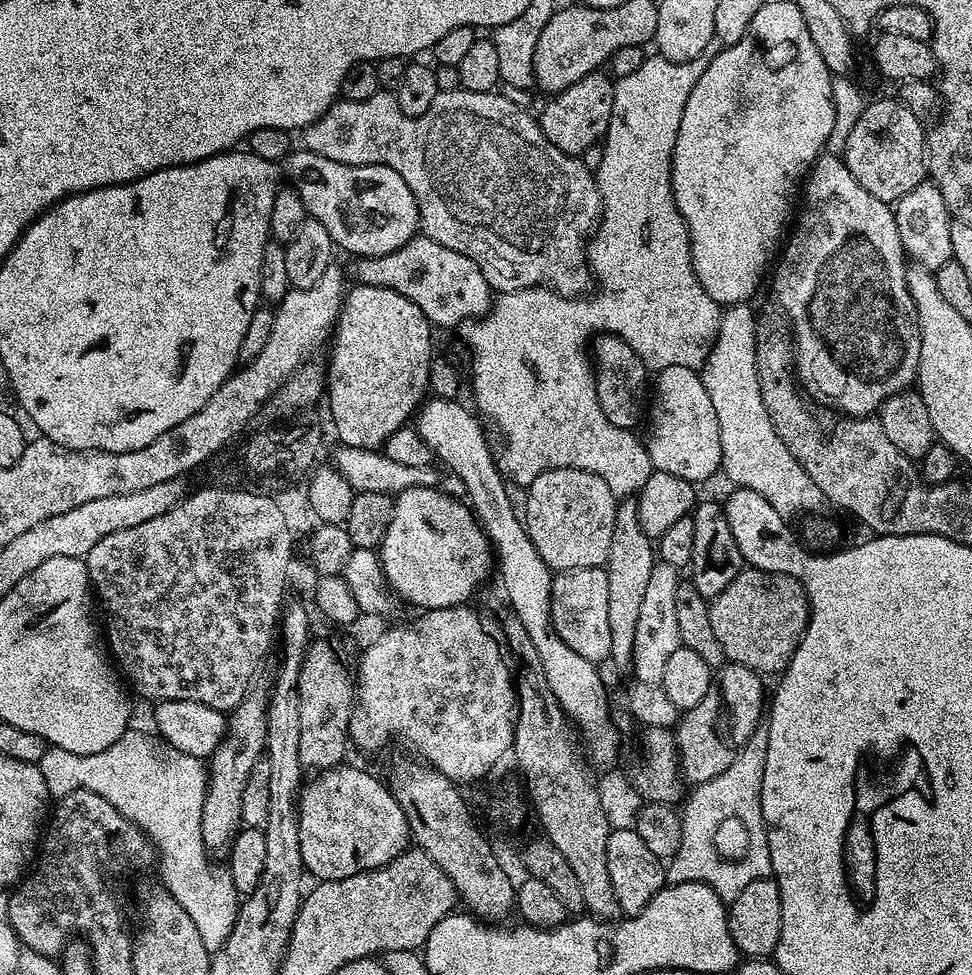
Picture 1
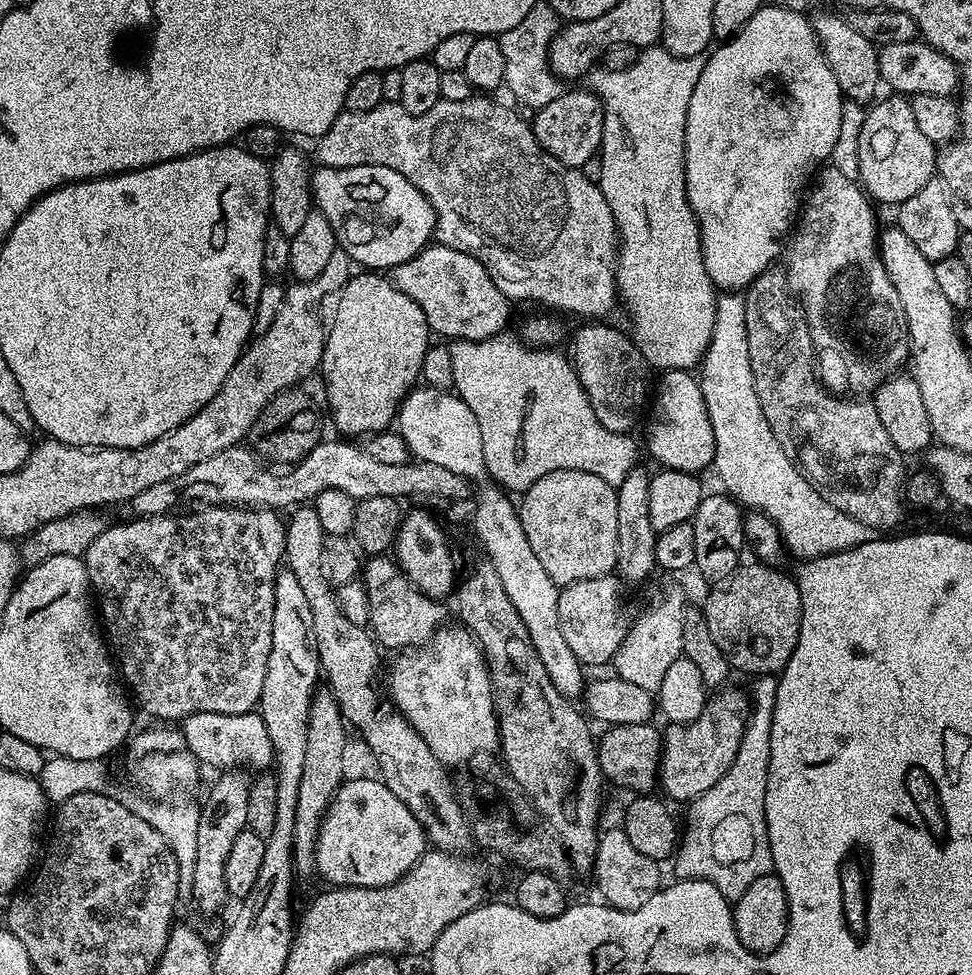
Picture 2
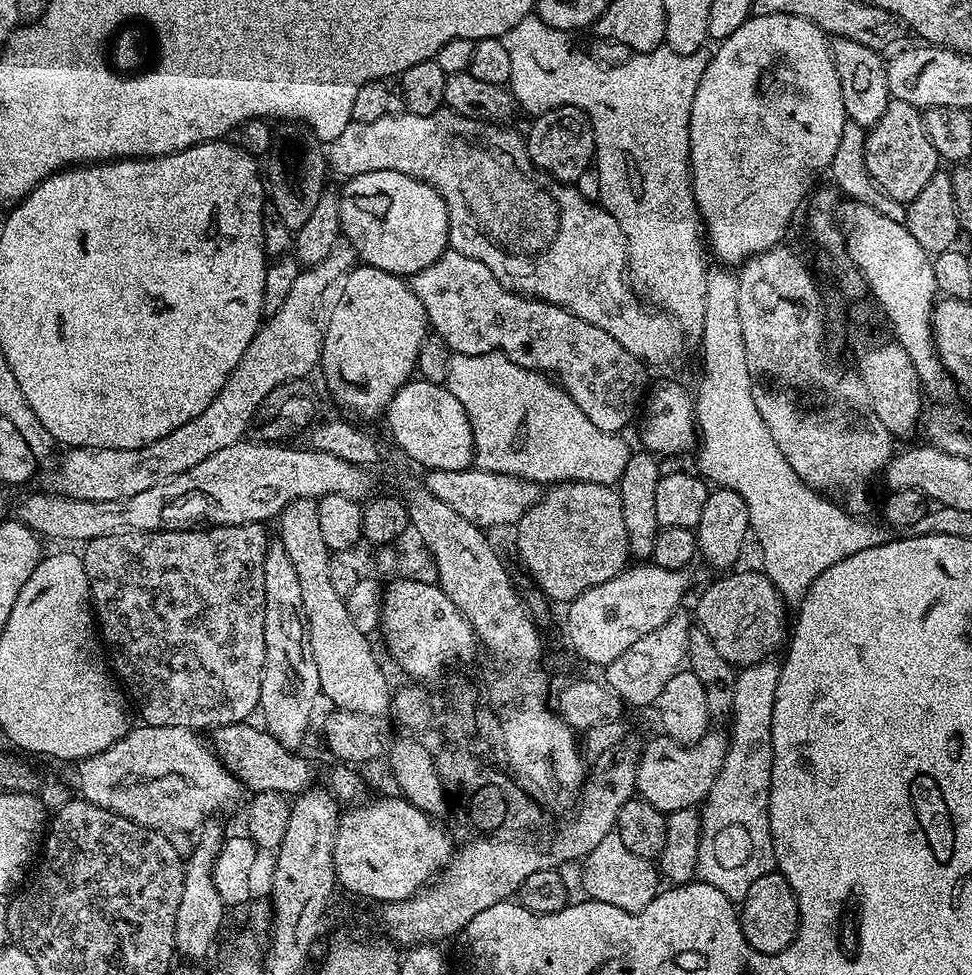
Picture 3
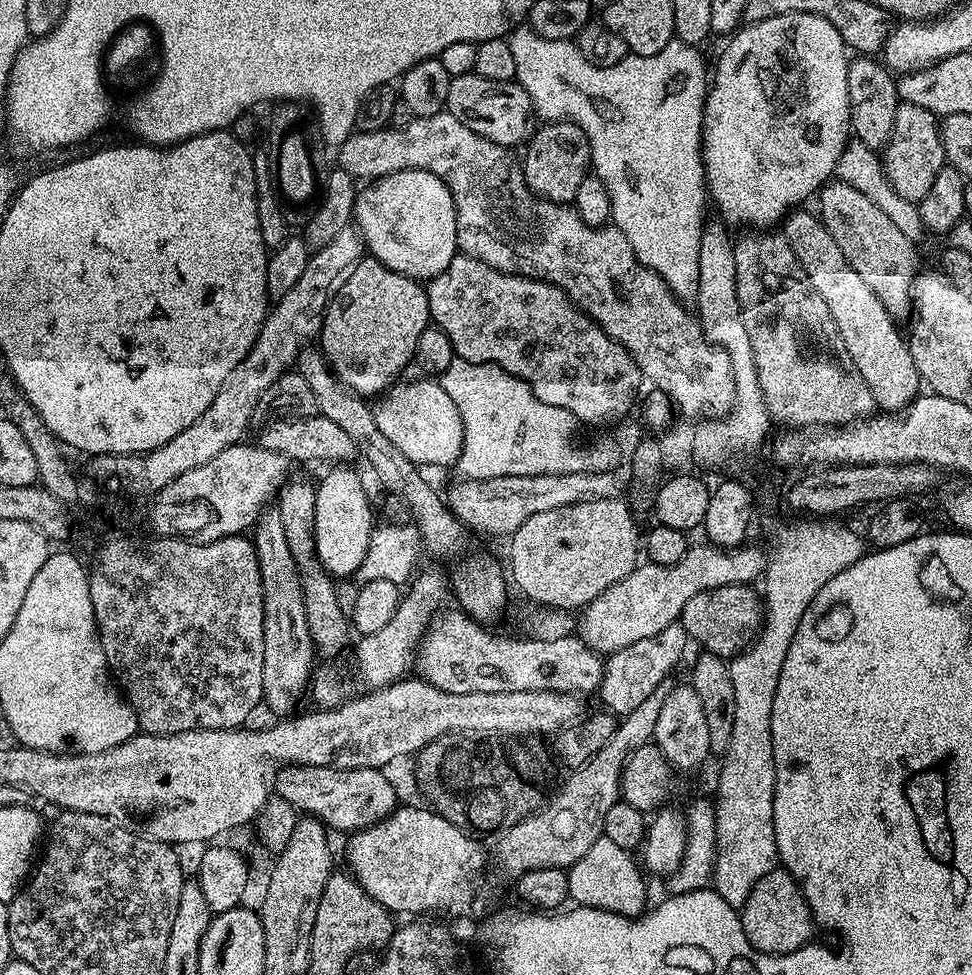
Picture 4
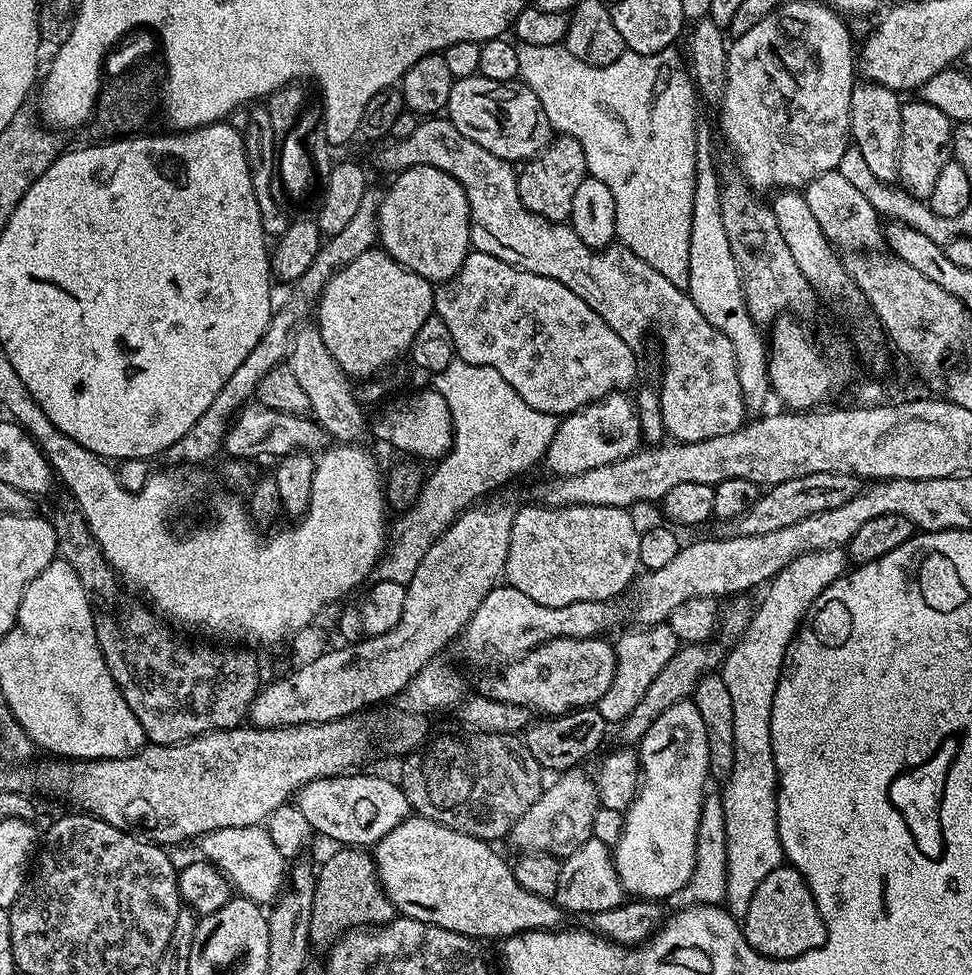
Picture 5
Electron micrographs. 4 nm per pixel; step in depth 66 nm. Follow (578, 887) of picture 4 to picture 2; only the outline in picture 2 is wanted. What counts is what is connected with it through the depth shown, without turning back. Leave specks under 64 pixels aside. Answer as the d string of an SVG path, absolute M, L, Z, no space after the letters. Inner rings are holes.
M608 826L601 831L594 877L596 876L596 888L600 891L599 899L609 908L633 912L638 910L638 906L650 902L650 898L657 895L662 887L660 868L661 865L657 861L646 858L646 854L641 854L631 844L623 827Z

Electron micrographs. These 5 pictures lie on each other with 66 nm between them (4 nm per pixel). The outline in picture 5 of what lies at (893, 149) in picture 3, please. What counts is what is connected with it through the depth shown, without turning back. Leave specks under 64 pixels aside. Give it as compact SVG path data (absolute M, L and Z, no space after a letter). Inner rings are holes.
M916 98L901 103L902 110L902 142L900 143L900 174L898 184L904 192L917 202L927 201L942 166L952 155L952 129L954 121L938 106L930 106L923 98Z

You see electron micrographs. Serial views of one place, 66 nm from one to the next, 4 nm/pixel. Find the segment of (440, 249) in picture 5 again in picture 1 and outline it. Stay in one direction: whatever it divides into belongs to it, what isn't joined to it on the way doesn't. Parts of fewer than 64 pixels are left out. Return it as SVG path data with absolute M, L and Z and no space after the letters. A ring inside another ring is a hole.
M296 150L289 155L286 167L292 171L291 187L295 188L304 205L310 210L311 219L322 222L330 230L330 238L337 249L353 252L353 257L385 256L400 251L400 247L417 235L420 226L420 211L410 194L410 186L390 166L381 164L343 164L330 158L322 158L307 150Z

